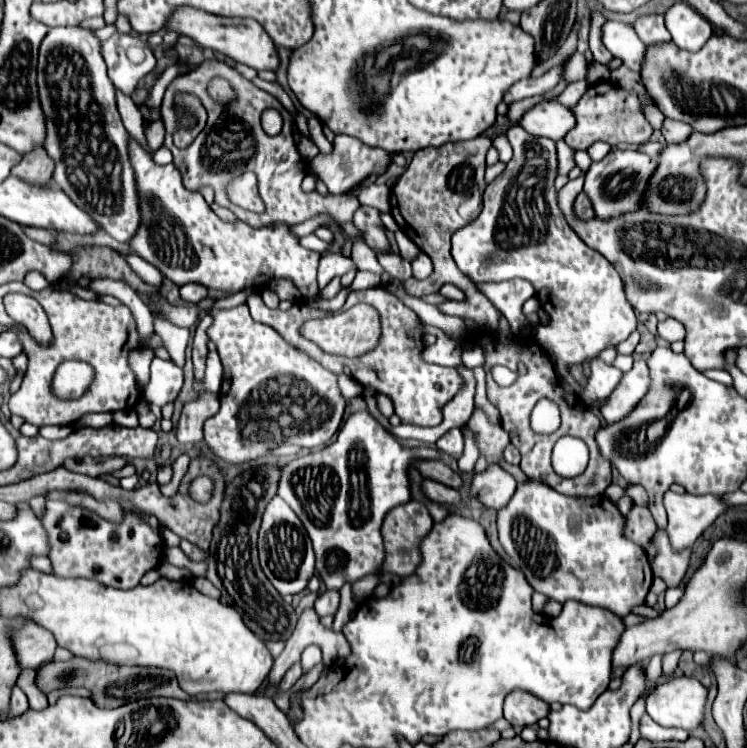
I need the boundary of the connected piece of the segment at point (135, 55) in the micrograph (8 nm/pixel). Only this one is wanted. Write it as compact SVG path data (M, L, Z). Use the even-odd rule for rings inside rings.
M115 32L101 44L101 48L109 80L113 80L113 86L125 96L131 96L137 82L155 68L155 56L149 50L149 44L141 38Z

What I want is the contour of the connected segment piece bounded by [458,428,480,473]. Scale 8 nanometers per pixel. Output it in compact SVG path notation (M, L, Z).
M463 428L463 436L465 436L465 446L461 458L458 460L458 467L461 472L473 472L475 464L480 456L476 444L473 444L471 436L467 434L467 430Z

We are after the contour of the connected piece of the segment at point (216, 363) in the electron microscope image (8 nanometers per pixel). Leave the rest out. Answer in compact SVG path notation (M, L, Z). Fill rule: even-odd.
M217 351L208 353L206 358L205 380L203 384L195 382L195 392L219 392L223 381L223 366Z

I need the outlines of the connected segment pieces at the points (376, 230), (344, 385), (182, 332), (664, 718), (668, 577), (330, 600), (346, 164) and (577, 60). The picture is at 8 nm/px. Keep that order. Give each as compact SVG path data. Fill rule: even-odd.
M361 206L355 216L353 216L353 224L361 230L363 240L373 248L373 250L383 250L389 252L391 250L391 242L387 238L387 230L381 222L381 212L377 208L369 208L369 206Z
M345 374L338 378L338 386L346 400L350 400L358 396L362 392L362 386L352 377Z
M153 320L153 324L155 324L157 336L161 336L161 340L165 340L165 348L169 352L171 362L175 366L183 368L185 366L185 348L187 348L187 340L189 340L189 330L187 328L175 328L167 320Z
M675 676L657 682L645 698L645 708L647 714L661 726L691 730L703 722L705 700L707 688L699 680Z
M657 530L655 544L659 548L659 554L653 560L653 574L661 578L668 588L679 586L688 569L691 550L675 552L665 530Z
M325 590L315 600L315 610L319 616L327 616L327 614L333 616L337 612L337 606L339 606L339 592L333 590Z
M341 134L341 136L335 136L333 150L329 154L319 154L311 160L311 168L315 174L319 174L319 178L325 182L325 186L331 194L345 194L351 188L359 186L369 176L383 176L387 172L387 168L391 166L391 162L393 162L393 158L385 150L367 148L361 140Z
M575 52L569 58L569 62L565 64L565 72L561 76L563 76L563 80L567 84L573 84L577 80L583 80L585 74L587 74L587 60L585 60L585 56L581 52Z

